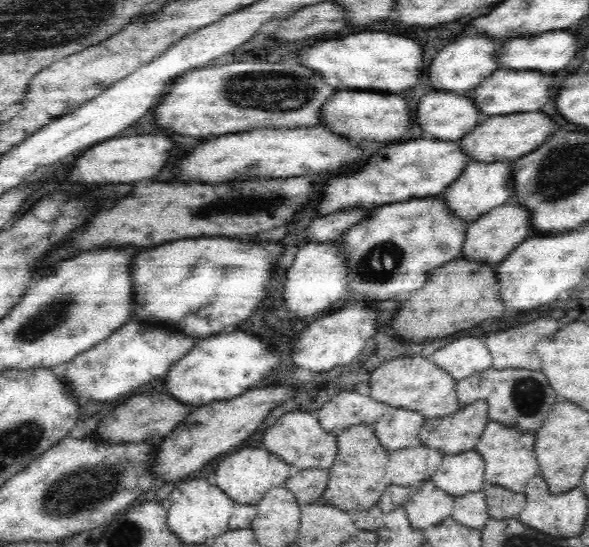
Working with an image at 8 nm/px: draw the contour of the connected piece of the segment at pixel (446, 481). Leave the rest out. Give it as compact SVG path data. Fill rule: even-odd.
M474 449L457 454L445 454L436 473L430 478L436 487L453 496L463 496L482 490L484 458Z

